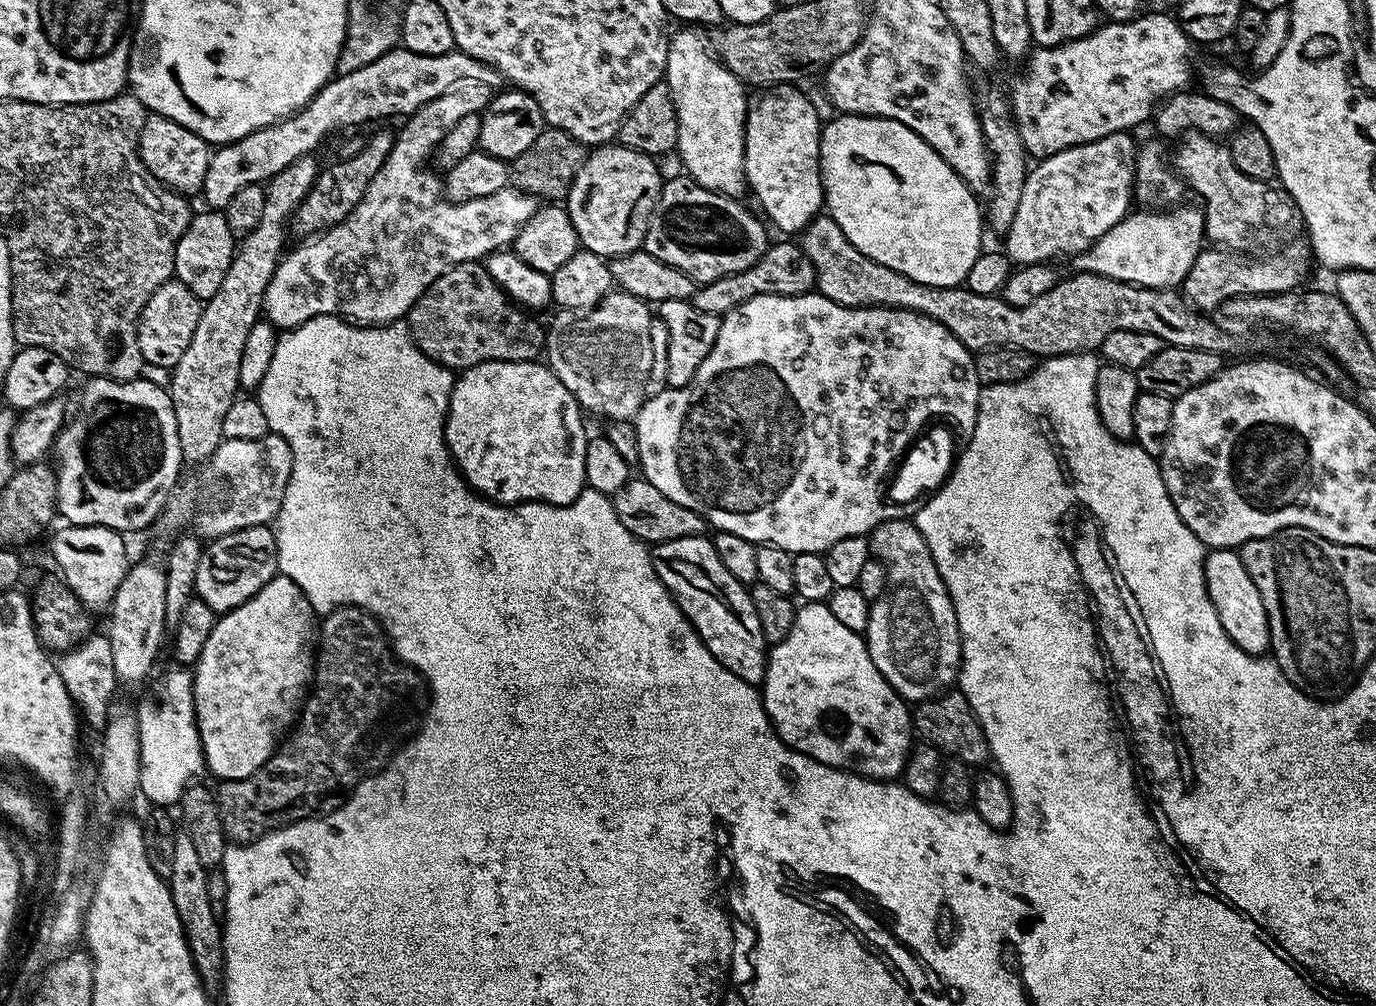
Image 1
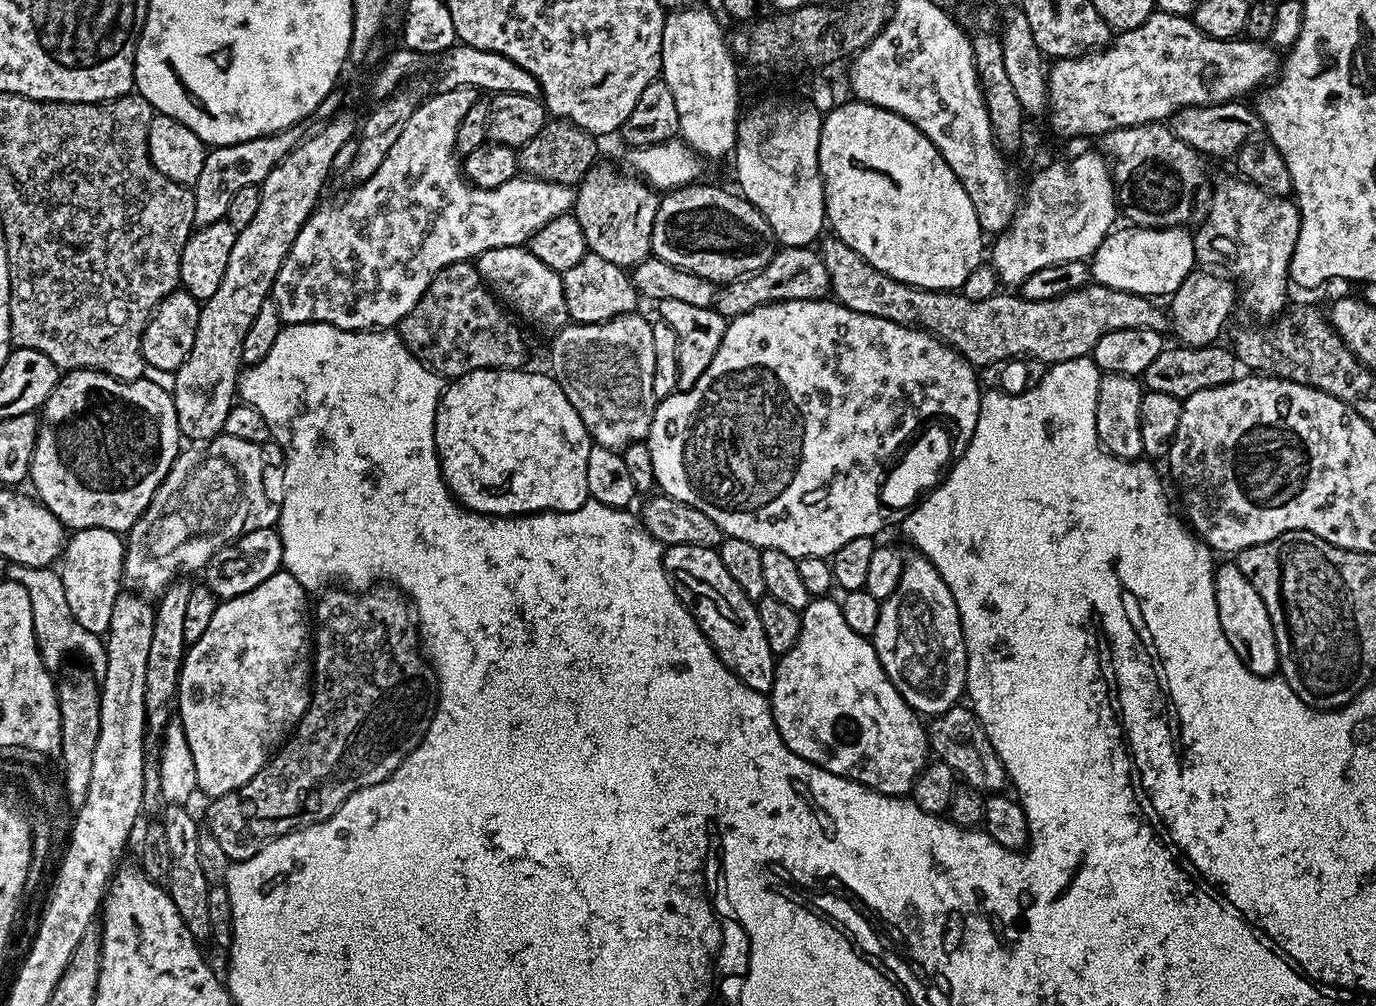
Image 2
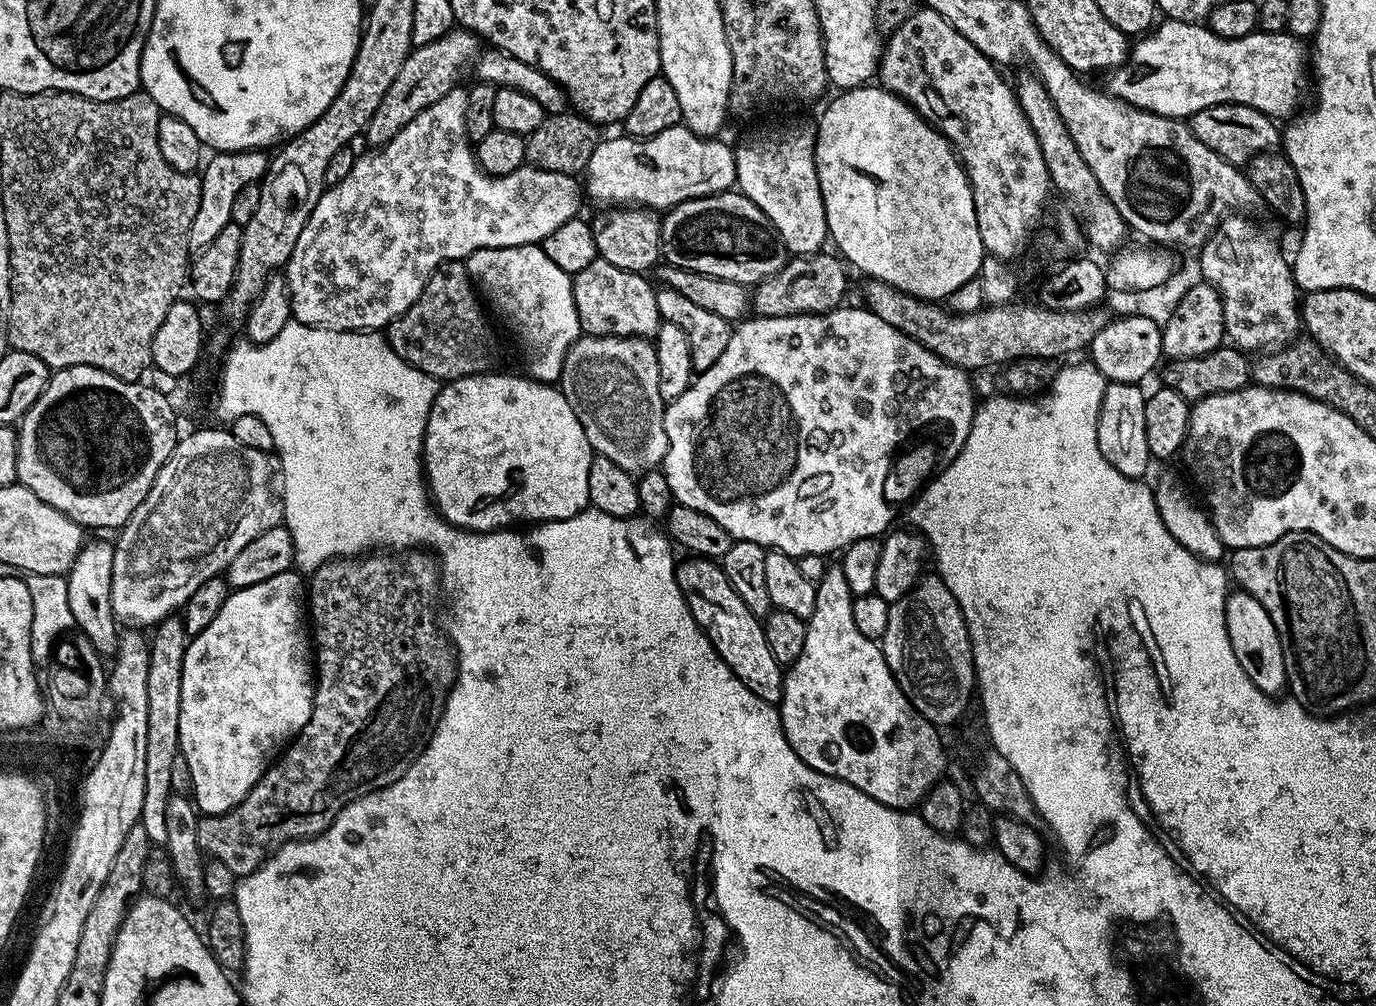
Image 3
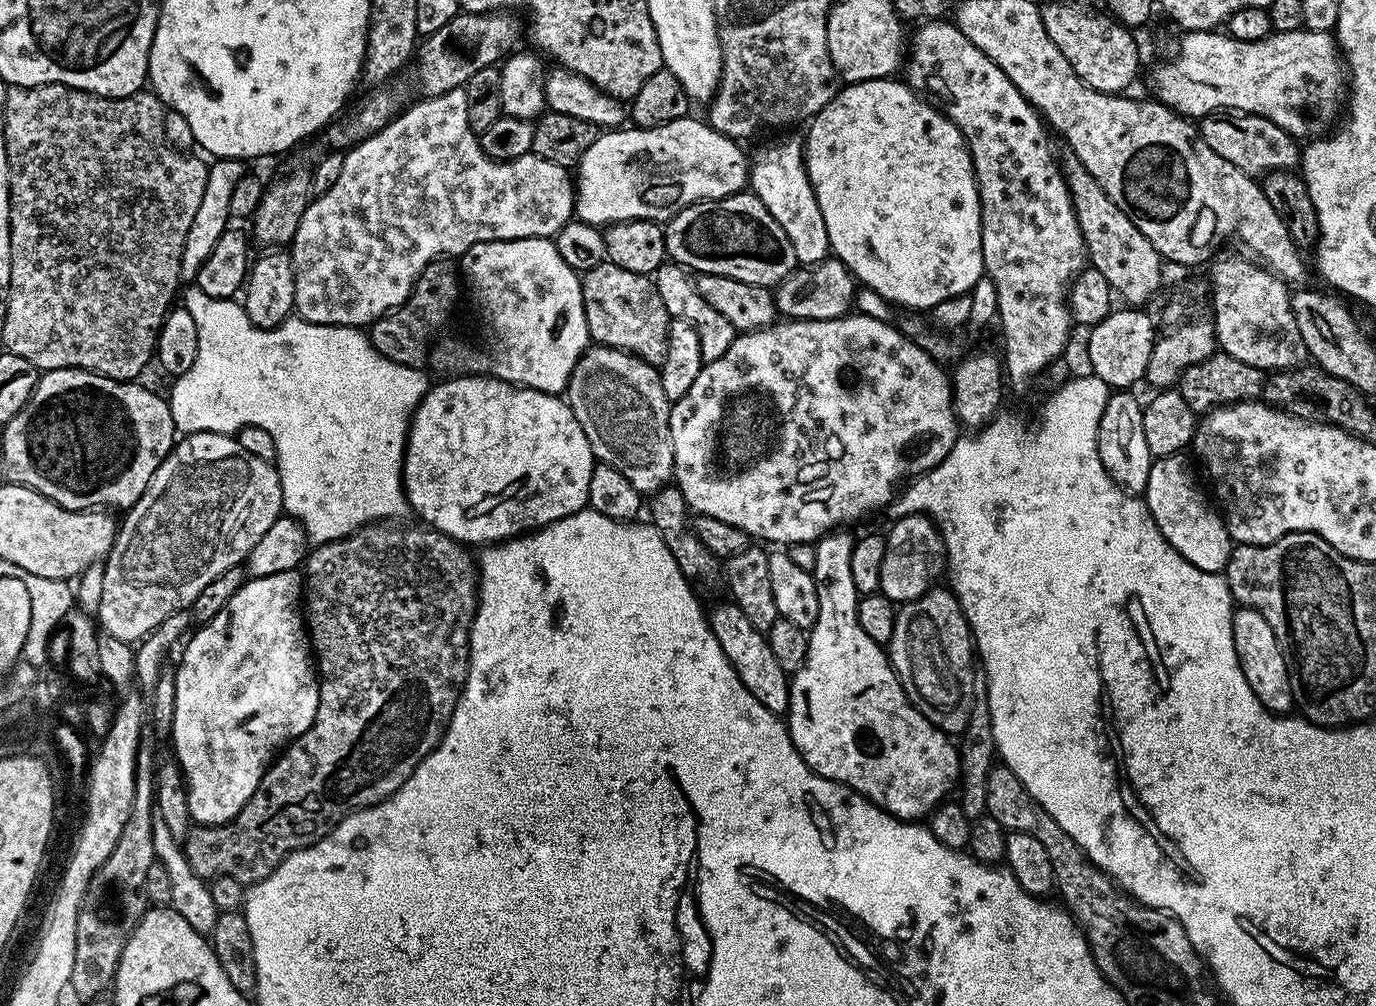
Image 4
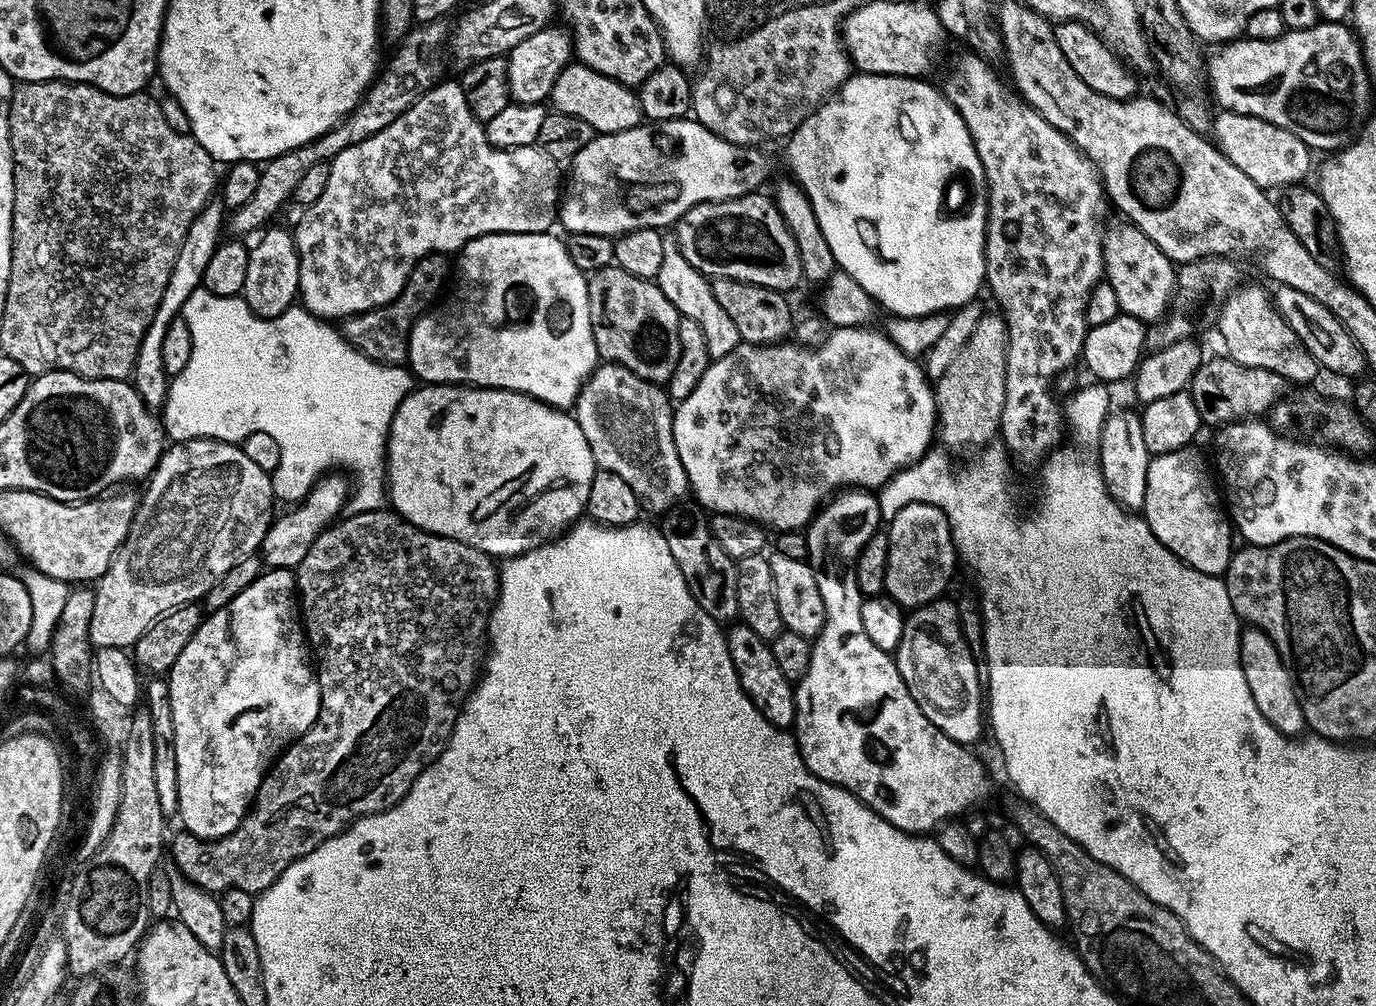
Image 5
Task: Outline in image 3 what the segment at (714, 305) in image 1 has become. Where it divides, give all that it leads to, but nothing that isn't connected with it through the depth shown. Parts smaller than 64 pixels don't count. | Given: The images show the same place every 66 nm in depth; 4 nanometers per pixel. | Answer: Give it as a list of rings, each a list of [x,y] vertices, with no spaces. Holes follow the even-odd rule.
[[[821,250],[810,256],[793,255],[789,258],[782,270],[770,278],[760,281],[750,292],[750,306],[757,316],[793,316],[807,312],[833,312],[845,303],[844,295],[848,292],[848,276],[844,273],[846,264],[839,255],[827,256],[827,251]]]

